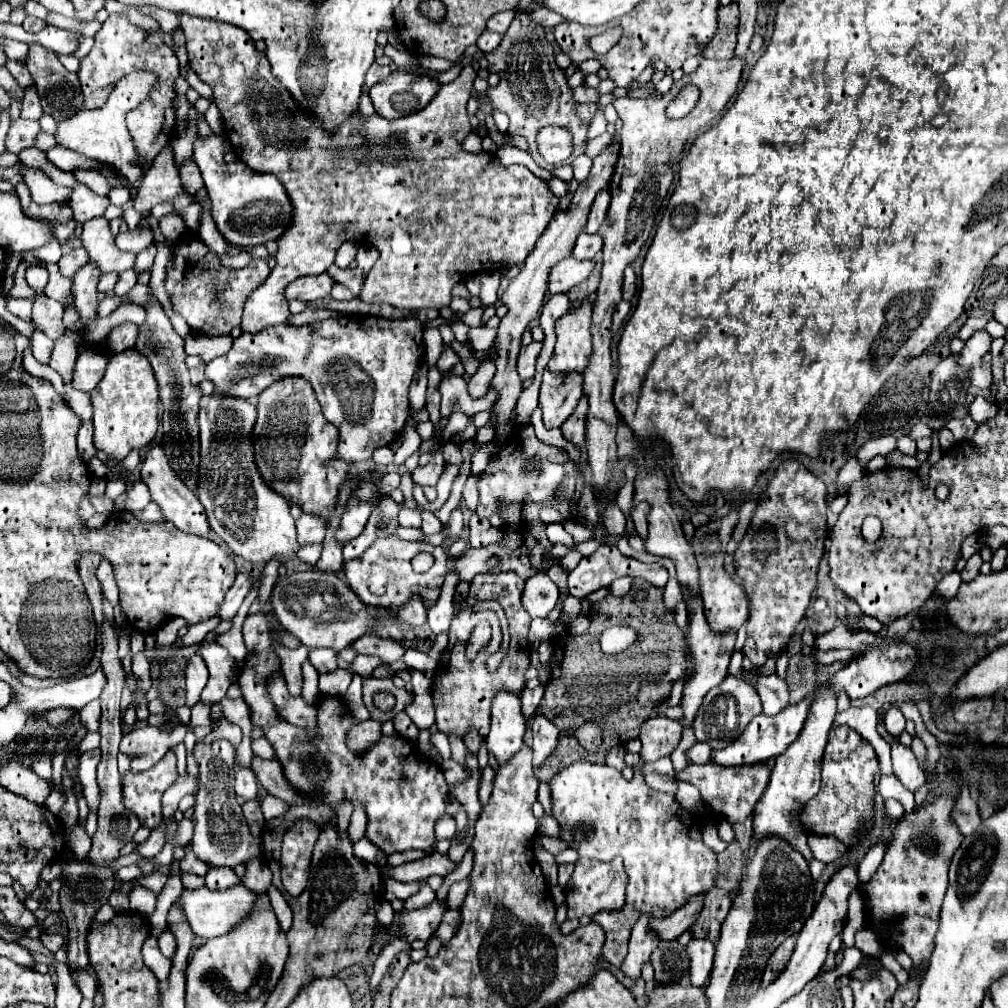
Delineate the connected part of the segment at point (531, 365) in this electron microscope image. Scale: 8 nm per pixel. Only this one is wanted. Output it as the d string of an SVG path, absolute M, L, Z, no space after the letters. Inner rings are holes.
M527 345L527 347L521 347L521 353L519 353L519 375L521 379L525 381L527 377L533 377L535 373L535 361L537 361L537 355L541 351L541 345Z

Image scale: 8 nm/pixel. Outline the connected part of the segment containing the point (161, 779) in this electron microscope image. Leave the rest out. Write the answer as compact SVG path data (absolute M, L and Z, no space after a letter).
M167 751L161 763L149 771L128 771L122 776L125 807L139 817L141 825L157 827L161 823L161 795L171 785L173 777L177 777L177 759L173 751Z

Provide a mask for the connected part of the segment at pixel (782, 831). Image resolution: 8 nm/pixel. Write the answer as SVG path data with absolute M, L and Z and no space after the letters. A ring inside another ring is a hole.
M825 691L823 695L819 695L819 699L815 699L815 707L811 707L811 719L807 719L807 727L803 727L803 735L799 735L799 739L791 743L791 747L787 747L783 755L775 757L775 767L767 791L763 793L763 799L755 805L753 811L753 835L751 835L753 847L763 839L767 839L767 835L775 835L787 841L805 859L811 859L811 851L807 847L807 835L793 825L793 817L799 817L803 805L809 799L813 799L819 791L821 757L827 745L827 735L831 731L835 713L837 713L835 695L831 695L831 691Z

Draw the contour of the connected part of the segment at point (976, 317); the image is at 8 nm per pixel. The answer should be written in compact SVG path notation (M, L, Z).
M983 309L971 311L969 319L965 321L965 325L963 325L961 331L959 331L959 337L961 337L961 339L969 339L975 331L983 331L985 325L987 325L991 319L993 319L993 311L983 311Z

